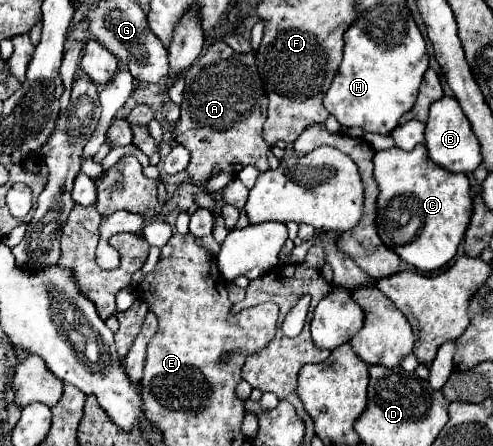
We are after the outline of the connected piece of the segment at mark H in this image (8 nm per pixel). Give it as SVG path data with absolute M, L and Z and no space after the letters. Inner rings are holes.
M413 17L405 21L405 41L395 45L395 65L391 65L393 49L385 49L385 45L377 45L369 33L365 33L365 25L361 21L353 21L353 25L343 35L345 49L339 71L323 97L323 107L337 117L343 127L361 127L369 133L389 135L397 125L403 113L407 113L417 97L423 73L429 67L425 39Z

